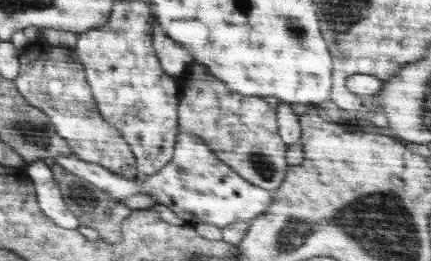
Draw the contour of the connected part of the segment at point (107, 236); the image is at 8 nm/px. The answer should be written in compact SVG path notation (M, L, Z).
M56 163L52 165L51 171L52 177L55 179L52 183L60 188L61 196L65 201L67 210L76 216L78 225L96 229L99 233L99 237L104 242L112 244L120 243L123 239L123 221L132 213L132 209L118 203L116 199L103 189L91 185L88 181L82 179L82 177L73 175Z

